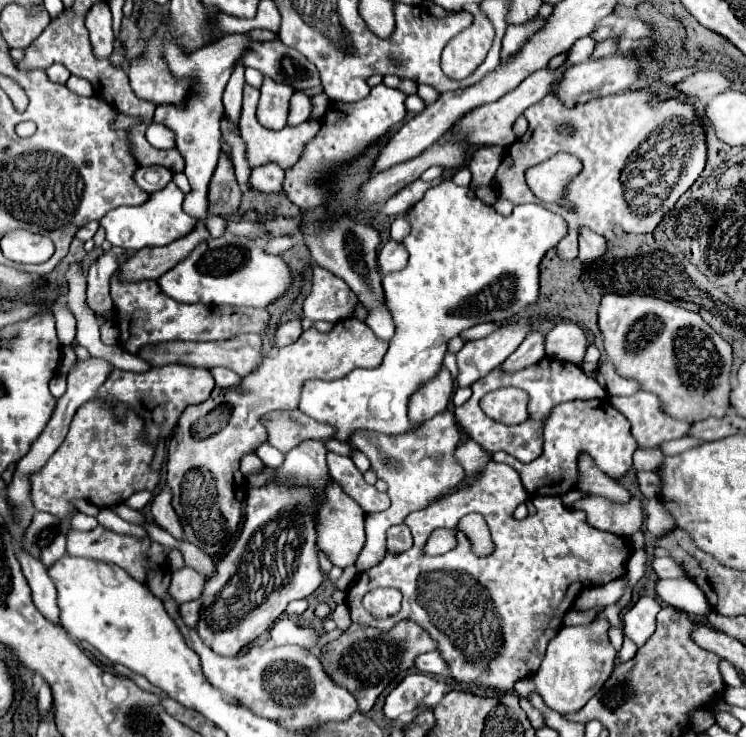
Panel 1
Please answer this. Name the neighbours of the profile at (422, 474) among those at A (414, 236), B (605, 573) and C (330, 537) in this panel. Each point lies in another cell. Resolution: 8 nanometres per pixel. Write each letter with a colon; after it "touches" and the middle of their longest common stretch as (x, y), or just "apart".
A: touches (383, 433)
B: touches (431, 501)
C: touches (364, 542)

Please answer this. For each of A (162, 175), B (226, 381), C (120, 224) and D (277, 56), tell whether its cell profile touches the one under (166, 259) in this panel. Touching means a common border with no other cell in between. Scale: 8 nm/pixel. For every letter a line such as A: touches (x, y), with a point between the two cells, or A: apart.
A: apart
B: apart
C: touches (171, 241)
D: touches (205, 225)

